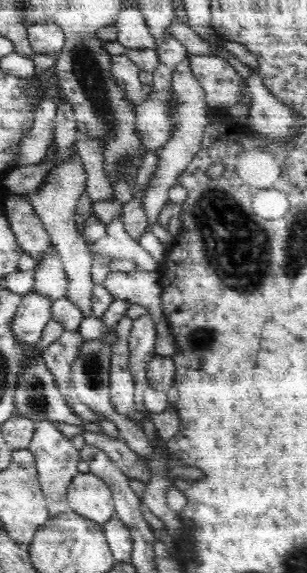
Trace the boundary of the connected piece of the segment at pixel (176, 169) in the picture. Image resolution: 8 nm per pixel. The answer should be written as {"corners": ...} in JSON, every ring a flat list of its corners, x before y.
{"corners":[[191,54,177,64,172,77,172,88,176,93,177,103,174,109,174,134,163,148,156,152,159,157,159,164,154,179,150,182,148,189,143,193,143,208,147,213,148,223,153,227,159,220,161,211,167,204,171,203,169,199,169,190,178,184,178,178,187,170,187,167,196,159,201,150,201,139,209,121,211,108,206,102,206,93,199,80,191,71]]}

